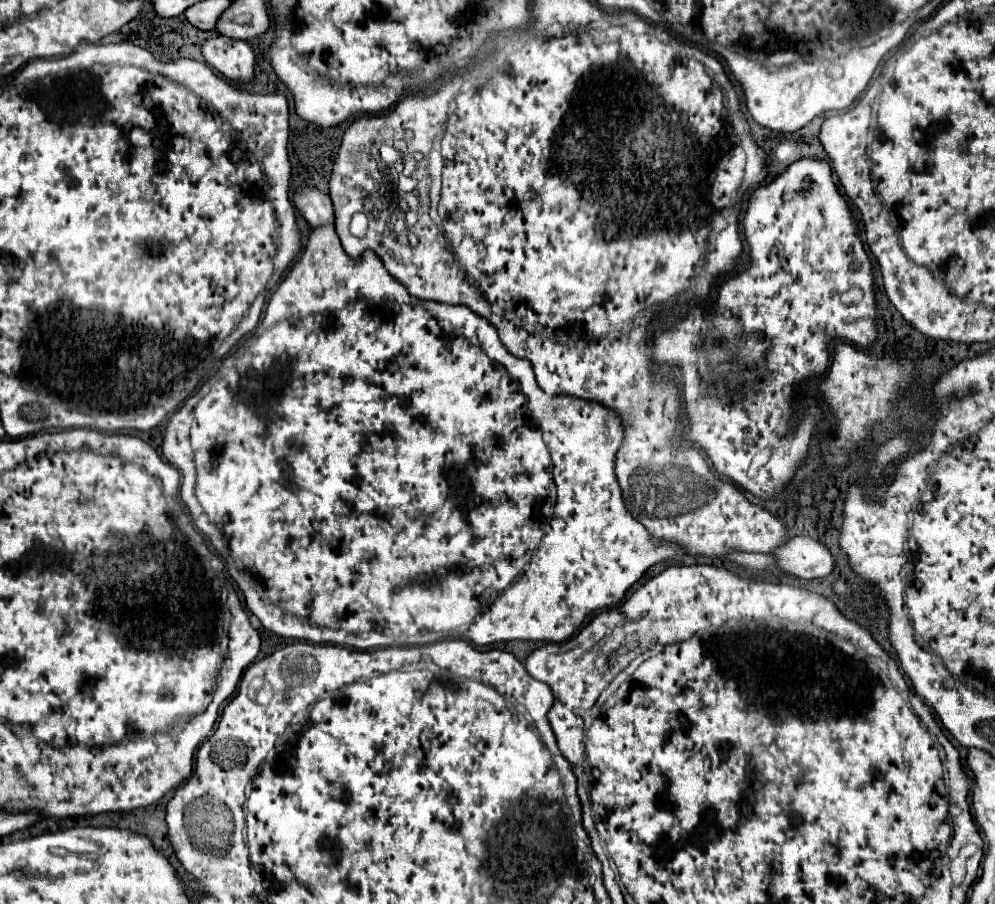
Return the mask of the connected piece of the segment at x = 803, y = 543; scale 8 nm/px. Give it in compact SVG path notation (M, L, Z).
M809 536L789 538L781 548L773 550L773 558L783 572L813 580L833 572L831 552Z

